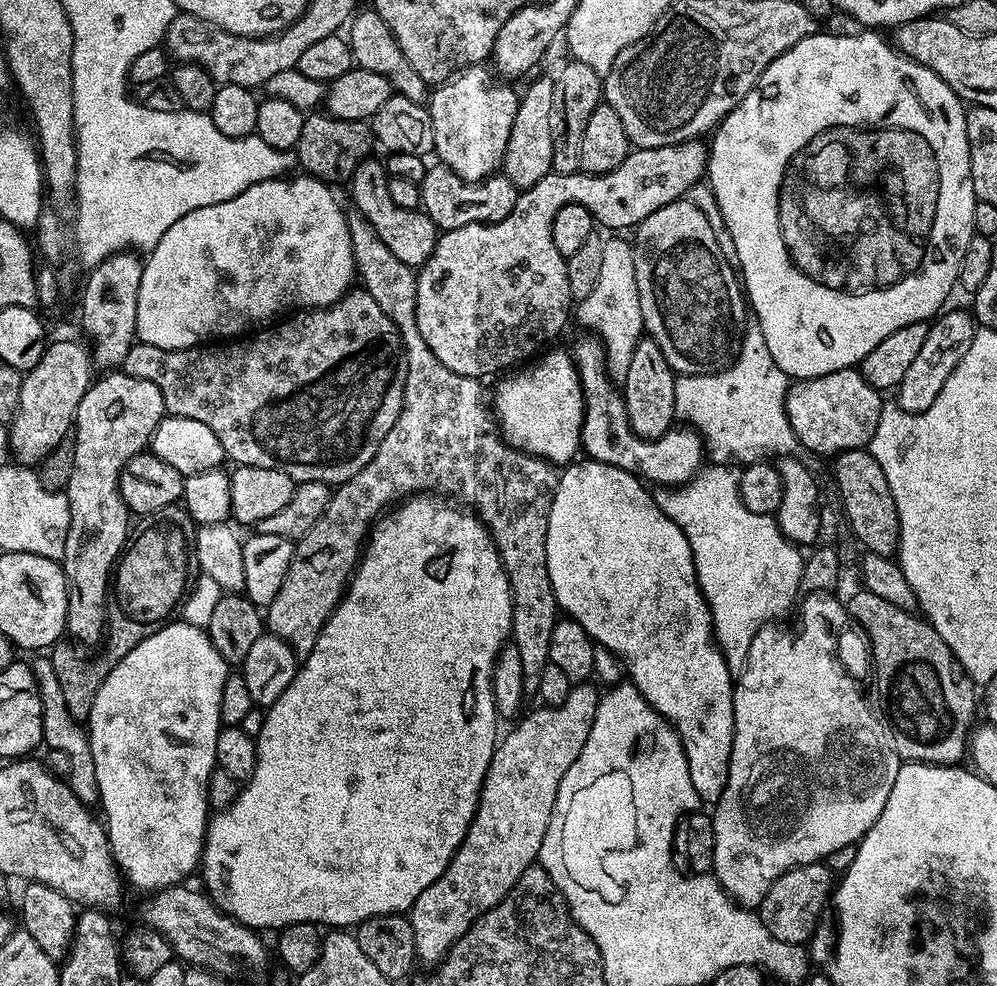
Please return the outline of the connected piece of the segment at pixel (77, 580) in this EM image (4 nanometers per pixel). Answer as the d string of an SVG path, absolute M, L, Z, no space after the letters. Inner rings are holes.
M112 370L101 376L104 376L101 380L100 377L93 379L82 402L78 402L74 425L74 468L66 489L70 506L70 530L66 534L66 550L62 561L64 576L68 579L66 632L69 637L73 636L73 641L81 645L99 645L105 639L110 581L130 536L130 513L124 495L120 492L120 471L126 466L126 462L130 462L130 458L134 458L149 447L157 426L166 415L162 390L158 390L154 382L134 378L122 370Z

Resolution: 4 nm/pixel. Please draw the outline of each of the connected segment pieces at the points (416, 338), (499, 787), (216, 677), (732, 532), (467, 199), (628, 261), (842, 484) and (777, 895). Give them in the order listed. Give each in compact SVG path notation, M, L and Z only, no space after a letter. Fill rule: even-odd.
M359 214L349 215L348 233L359 279L364 279L363 291L371 294L374 302L378 302L378 306L382 306L382 310L394 321L396 331L400 333L400 343L404 345L404 401L398 414L398 422L394 422L394 426L390 426L390 434L382 438L382 446L378 446L376 457L358 474L354 474L354 478L350 478L333 491L322 518L318 518L318 522L310 526L310 530L301 540L295 541L290 558L290 570L286 570L286 578L282 578L282 590L278 590L274 602L270 602L266 609L267 631L285 640L294 650L296 657L310 655L314 650L314 642L318 642L322 626L335 612L337 604L344 596L352 573L360 563L369 531L381 513L410 496L439 494L475 512L480 521L488 527L488 533L496 543L500 563L504 565L512 587L510 640L518 646L518 654L522 654L524 691L535 694L538 690L538 678L545 666L550 663L550 634L558 619L554 590L550 586L546 570L546 526L550 522L552 505L550 486L555 485L558 479L557 469L546 460L509 448L504 442L504 437L500 435L489 401L488 404L484 401L484 388L480 385L483 383L477 377L454 374L454 370L446 370L446 366L442 366L442 362L434 358L434 350L426 346L426 338L422 338L416 325L416 272L398 258L394 258L390 246L386 246L386 242L378 238L366 217Z
M592 682L577 684L570 690L562 706L537 707L537 712L530 713L528 717L525 715L519 723L512 726L517 728L510 729L505 736L503 733L487 764L480 801L470 822L470 830L466 830L463 836L462 846L458 846L442 878L426 886L426 890L418 894L414 906L410 909L410 919L416 939L416 960L419 963L428 964L427 966L439 964L444 955L452 949L454 942L458 942L458 938L462 938L462 934L466 934L472 923L482 914L486 914L486 910L498 906L498 902L506 898L514 882L518 882L518 878L522 878L524 871L539 857L542 838L546 838L546 830L550 826L558 786L562 786L562 778L566 778L566 770L574 766L574 758L582 754L582 746L586 746L586 738L590 738L590 726L594 726L594 714L598 714L601 695L601 689L596 689Z
M180 618L175 622L168 622L163 628L152 636L146 638L140 645L135 646L128 654L126 654L124 660L117 662L116 668L110 670L105 680L100 686L100 692L93 704L92 715L90 717L90 739L92 742L92 753L94 754L94 770L100 773L100 798L98 801L99 807L104 807L108 811L108 820L106 819L106 827L108 829L108 841L112 846L112 856L116 859L116 865L120 868L121 876L130 878L136 884L140 884L140 888L144 894L155 894L162 888L171 888L173 886L180 886L185 883L184 880L192 871L199 869L202 864L202 857L204 855L204 839L208 833L208 821L210 819L210 805L208 802L208 783L210 782L210 774L214 771L216 766L216 751L218 750L218 734L222 727L222 721L220 719L220 707L222 706L222 686L226 686L226 678L230 671L230 665L228 661L222 658L222 654L218 654L218 650L214 646L214 642L208 637L207 631L198 626L188 623L187 620Z
M704 484L700 492L684 491L688 490L680 486L657 491L656 501L660 509L679 526L682 534L686 534L696 567L696 580L700 583L704 601L712 615L716 643L723 646L722 651L729 665L740 666L744 663L750 642L754 642L754 634L758 634L758 630L765 624L775 621L775 616L782 615L791 606L792 599L798 596L805 557L800 556L801 549L797 545L790 543L780 533L780 525L773 517L748 512L748 520L743 520L737 497L720 492L718 485Z
M432 162L424 169L424 181L420 186L420 203L422 210L435 222L440 232L458 230L462 226L471 224L493 224L502 222L510 210L514 210L514 202L518 195L518 189L510 178L502 174L477 178L475 180L463 180L454 174L445 164Z
M622 238L605 239L602 242L601 274L598 285L587 298L579 301L579 322L600 339L604 349L604 360L608 363L608 374L613 381L623 381L630 358L634 358L634 346L643 337L644 319L642 318L641 299L638 298L637 279L634 275L634 258L631 241Z
M863 448L846 450L835 457L836 484L835 491L840 493L842 508L851 535L859 543L861 549L882 554L892 558L900 547L900 519L898 506L892 493L893 481L888 481L884 468L871 456L871 451Z
M827 863L799 864L797 868L782 874L782 878L774 882L774 886L770 886L758 911L766 930L770 930L774 938L782 938L782 942L791 944L807 945L816 933L816 925L829 907L833 891L834 873Z

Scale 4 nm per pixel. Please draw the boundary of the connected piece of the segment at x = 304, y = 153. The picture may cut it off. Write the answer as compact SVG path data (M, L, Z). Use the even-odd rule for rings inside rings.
M320 114L304 117L302 134L298 134L294 149L296 162L307 175L336 186L339 180L347 181L351 177L361 160L369 159L371 152L368 151L374 148L372 125L366 120L343 120L327 114L316 115Z

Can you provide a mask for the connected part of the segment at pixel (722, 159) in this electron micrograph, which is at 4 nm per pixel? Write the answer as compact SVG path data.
M824 30L802 38L798 46L790 46L786 54L774 58L766 66L758 82L742 98L742 102L716 125L710 136L706 183L722 210L730 238L734 238L741 262L739 275L754 322L766 338L774 362L789 378L809 380L834 370L856 368L882 338L890 338L894 330L902 330L914 322L928 322L945 307L952 287L960 279L962 254L974 234L976 195L970 174L970 121L964 117L965 101L957 96L934 70L914 62L897 52L876 30L860 30L857 36L831 36Z

